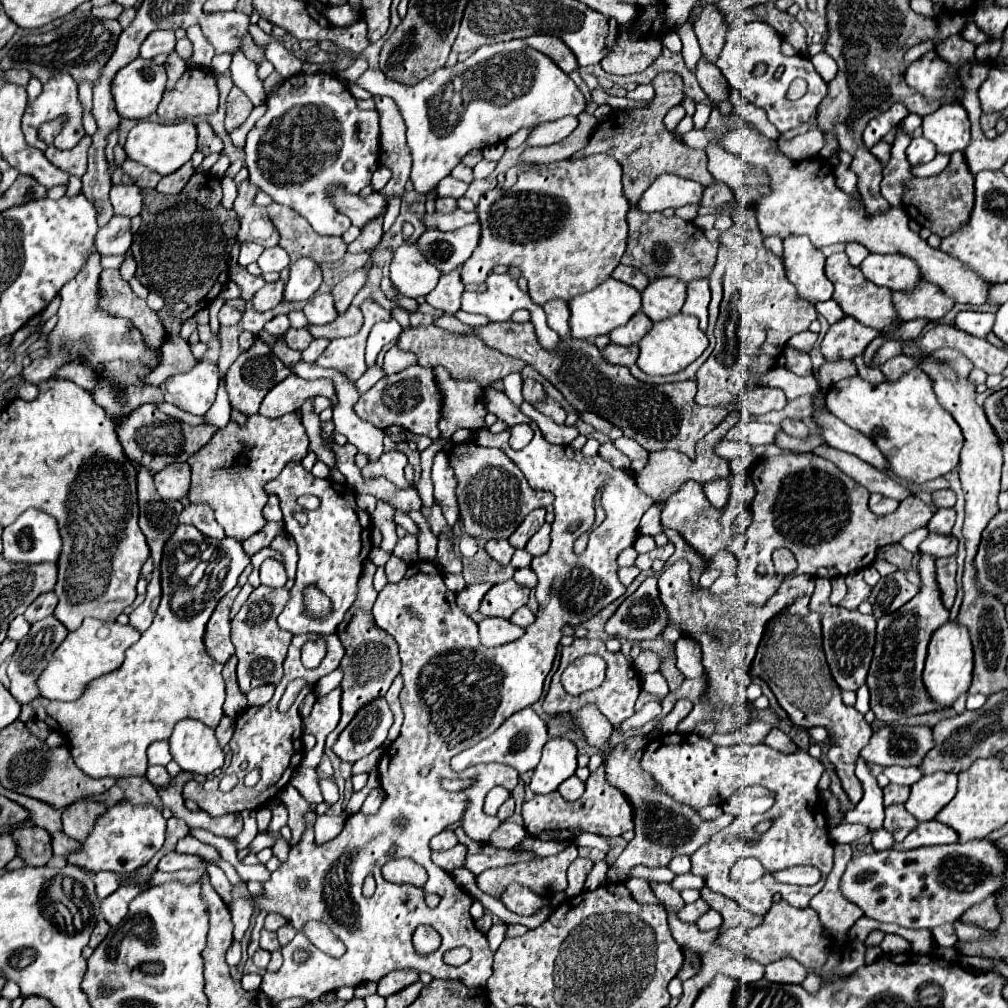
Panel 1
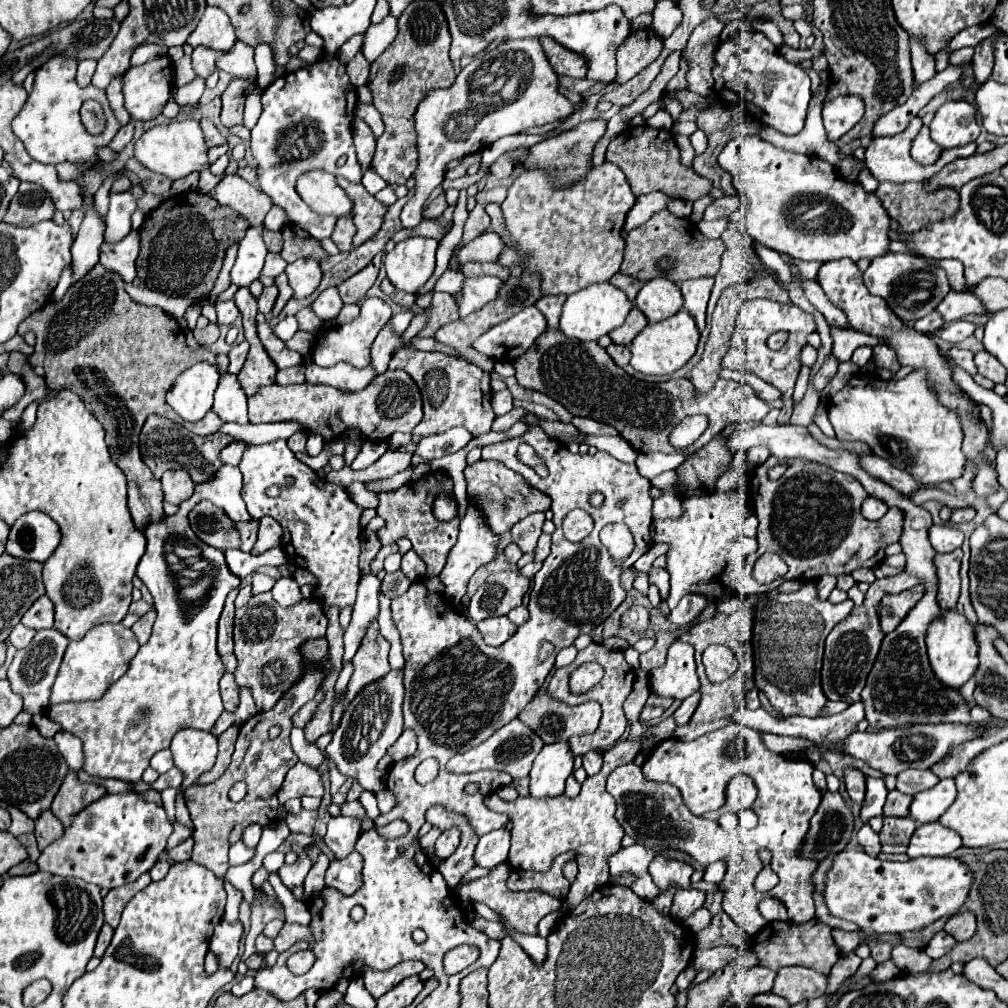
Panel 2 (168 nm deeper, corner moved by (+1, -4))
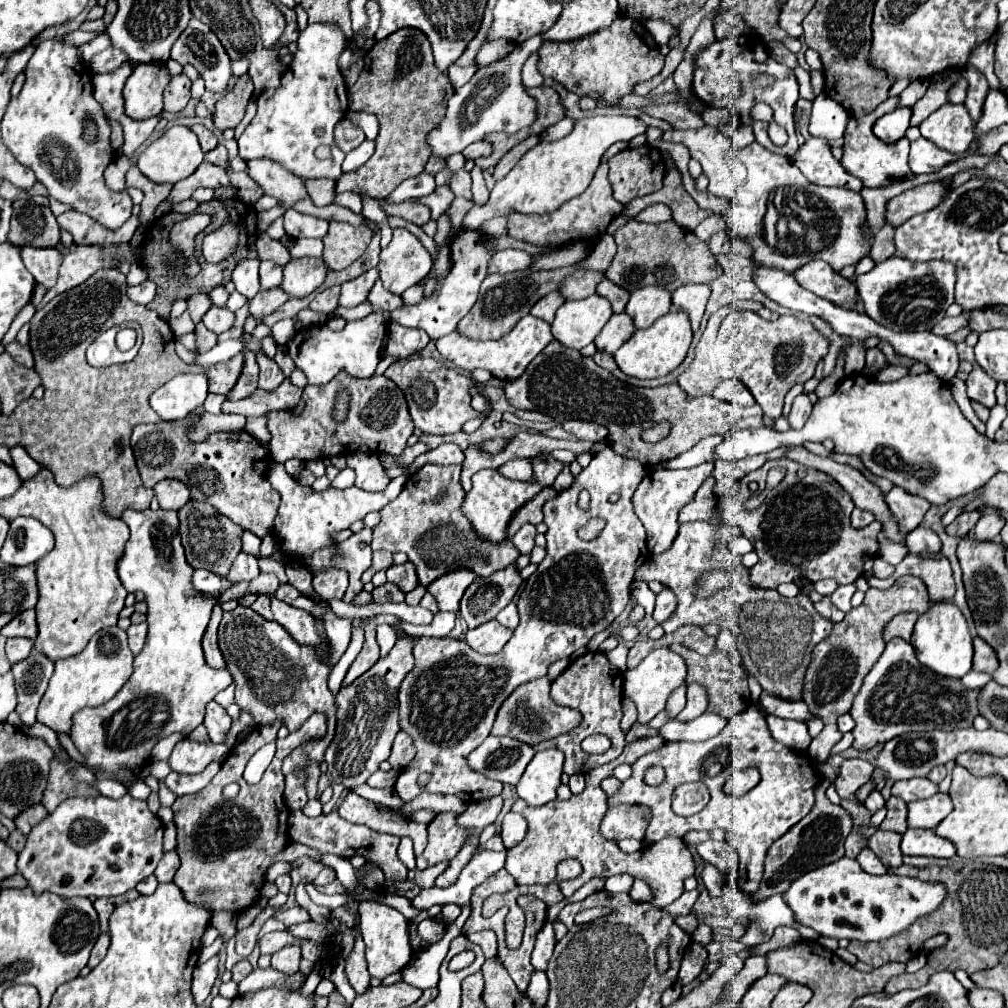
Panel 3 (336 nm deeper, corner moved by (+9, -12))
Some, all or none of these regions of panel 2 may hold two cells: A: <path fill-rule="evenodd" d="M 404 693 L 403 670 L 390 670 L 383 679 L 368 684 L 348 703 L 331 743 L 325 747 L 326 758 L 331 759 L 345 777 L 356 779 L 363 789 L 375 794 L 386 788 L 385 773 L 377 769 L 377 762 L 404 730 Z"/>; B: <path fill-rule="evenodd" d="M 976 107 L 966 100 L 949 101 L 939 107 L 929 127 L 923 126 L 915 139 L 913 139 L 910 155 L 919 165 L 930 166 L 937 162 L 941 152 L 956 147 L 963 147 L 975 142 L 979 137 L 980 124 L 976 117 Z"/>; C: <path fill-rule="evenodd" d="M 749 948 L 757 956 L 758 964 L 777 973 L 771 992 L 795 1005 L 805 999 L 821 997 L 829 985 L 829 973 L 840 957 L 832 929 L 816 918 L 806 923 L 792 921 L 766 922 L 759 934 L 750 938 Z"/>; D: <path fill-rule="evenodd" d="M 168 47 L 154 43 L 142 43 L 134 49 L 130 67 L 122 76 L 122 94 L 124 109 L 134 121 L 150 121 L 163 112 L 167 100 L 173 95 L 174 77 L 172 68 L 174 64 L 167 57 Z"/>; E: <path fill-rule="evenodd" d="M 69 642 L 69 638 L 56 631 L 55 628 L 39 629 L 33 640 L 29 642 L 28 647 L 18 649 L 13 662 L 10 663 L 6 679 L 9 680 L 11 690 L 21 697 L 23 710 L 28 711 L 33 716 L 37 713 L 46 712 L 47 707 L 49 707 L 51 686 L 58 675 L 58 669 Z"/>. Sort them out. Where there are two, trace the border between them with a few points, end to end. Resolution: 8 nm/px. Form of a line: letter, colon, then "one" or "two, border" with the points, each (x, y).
A: one
B: two, border (928, 127), (930, 138), (943, 150)
C: two, border (775, 971), (785, 965), (801, 965), (814, 968), (827, 976)
D: two, border (165, 56), (160, 55), (141, 64), (130, 66)
E: one

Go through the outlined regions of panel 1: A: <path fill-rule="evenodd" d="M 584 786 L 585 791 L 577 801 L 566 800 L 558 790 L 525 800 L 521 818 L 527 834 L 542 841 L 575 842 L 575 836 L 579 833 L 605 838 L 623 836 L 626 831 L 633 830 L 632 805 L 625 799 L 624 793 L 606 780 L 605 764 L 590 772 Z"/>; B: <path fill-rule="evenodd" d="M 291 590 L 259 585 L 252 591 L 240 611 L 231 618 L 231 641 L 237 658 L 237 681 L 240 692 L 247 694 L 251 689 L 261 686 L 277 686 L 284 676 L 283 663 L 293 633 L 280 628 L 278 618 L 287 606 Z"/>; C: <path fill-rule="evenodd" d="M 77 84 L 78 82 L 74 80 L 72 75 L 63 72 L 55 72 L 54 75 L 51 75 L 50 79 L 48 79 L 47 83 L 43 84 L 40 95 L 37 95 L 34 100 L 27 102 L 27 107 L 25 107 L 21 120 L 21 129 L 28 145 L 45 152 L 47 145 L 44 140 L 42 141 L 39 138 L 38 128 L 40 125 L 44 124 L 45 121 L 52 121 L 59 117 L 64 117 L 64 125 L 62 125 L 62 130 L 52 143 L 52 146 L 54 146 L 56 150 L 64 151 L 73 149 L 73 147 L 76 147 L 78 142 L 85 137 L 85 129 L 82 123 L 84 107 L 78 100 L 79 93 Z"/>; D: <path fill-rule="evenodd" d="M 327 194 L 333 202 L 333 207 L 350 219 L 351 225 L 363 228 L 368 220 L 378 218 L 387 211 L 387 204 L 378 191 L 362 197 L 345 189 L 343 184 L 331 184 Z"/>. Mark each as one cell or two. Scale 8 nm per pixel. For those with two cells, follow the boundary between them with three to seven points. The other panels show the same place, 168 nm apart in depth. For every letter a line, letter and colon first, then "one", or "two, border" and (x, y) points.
A: one
B: one
C: one
D: one

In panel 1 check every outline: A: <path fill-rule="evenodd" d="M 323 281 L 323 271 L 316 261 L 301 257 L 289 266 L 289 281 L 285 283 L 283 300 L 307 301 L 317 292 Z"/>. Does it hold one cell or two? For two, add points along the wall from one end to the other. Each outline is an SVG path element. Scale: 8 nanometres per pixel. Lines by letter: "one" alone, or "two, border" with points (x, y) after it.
A: one

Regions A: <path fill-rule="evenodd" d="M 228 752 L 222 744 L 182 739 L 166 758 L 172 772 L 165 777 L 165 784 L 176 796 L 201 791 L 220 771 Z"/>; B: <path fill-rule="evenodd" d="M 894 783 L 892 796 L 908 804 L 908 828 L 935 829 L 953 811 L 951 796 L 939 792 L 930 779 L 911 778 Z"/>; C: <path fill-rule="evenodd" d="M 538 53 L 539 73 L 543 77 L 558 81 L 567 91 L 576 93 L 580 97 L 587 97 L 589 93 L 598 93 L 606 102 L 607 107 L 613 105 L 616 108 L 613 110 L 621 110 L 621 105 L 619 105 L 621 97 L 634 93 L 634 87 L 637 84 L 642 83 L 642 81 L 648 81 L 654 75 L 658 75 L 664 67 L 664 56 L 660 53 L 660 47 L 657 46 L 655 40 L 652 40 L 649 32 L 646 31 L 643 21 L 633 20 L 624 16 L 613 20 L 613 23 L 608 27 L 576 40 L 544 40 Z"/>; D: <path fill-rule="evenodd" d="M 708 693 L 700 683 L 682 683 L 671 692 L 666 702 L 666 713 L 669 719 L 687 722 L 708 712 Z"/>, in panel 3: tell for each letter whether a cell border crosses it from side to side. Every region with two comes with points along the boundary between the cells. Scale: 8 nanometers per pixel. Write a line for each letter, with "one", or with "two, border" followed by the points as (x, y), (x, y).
A: two, border (220, 763), (217, 760), (213, 760), (198, 773), (172, 772)
B: two, border (939, 792), (927, 798), (912, 800), (907, 803)
C: one
D: two, border (688, 684), (685, 690), (684, 706), (676, 717)

